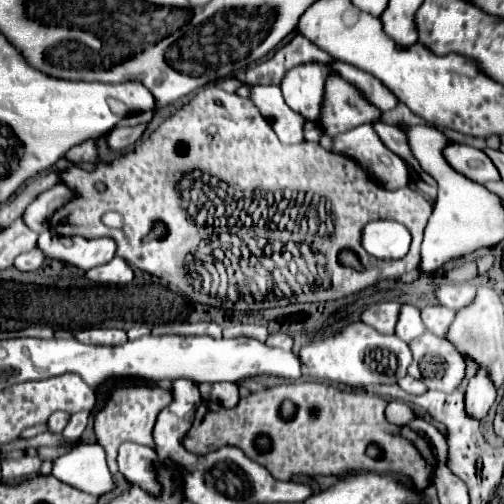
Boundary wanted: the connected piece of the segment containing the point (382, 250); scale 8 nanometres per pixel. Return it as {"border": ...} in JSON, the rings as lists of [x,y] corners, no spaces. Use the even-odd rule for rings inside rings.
{"border":[[[389,220],[369,222],[363,228],[361,244],[371,256],[397,260],[409,250],[409,230],[403,224],[393,224]]]}

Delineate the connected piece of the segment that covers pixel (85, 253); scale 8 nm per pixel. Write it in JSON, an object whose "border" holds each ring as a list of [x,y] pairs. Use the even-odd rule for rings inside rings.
{"border":[[[51,230],[39,234],[37,246],[47,258],[77,266],[81,270],[91,270],[95,266],[107,264],[115,256],[117,248],[111,238],[95,238],[95,240],[87,240],[81,236],[65,238],[57,236]]]}

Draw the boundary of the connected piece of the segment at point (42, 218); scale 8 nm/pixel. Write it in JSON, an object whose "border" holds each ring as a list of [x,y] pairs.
{"border":[[[55,184],[53,188],[45,190],[43,194],[39,194],[29,206],[27,210],[23,212],[23,222],[35,230],[35,232],[41,232],[45,230],[45,222],[53,216],[53,212],[57,208],[61,208],[67,200],[73,198],[73,192],[65,186],[65,184]]]}

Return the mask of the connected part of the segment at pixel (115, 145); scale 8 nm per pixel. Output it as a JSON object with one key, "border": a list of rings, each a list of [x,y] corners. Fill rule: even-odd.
{"border":[[[141,124],[141,126],[133,126],[133,128],[117,128],[117,136],[109,136],[107,142],[111,146],[111,150],[121,150],[121,148],[127,148],[131,144],[135,144],[143,132],[145,132],[147,124]]]}

